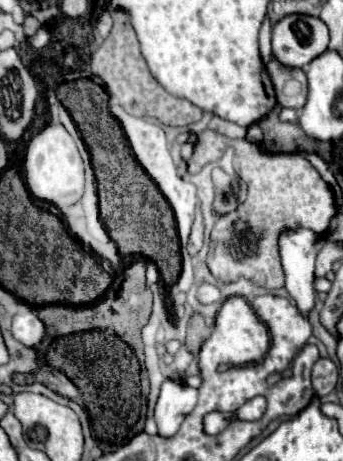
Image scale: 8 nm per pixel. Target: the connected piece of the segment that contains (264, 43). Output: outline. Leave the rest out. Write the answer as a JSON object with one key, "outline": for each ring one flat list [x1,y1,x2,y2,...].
{"outline":[[265,17,265,19,263,19,263,25,261,25,259,49,261,49,263,63,267,63,267,61,269,61,269,55,271,55,271,23,269,23,269,17]]}

